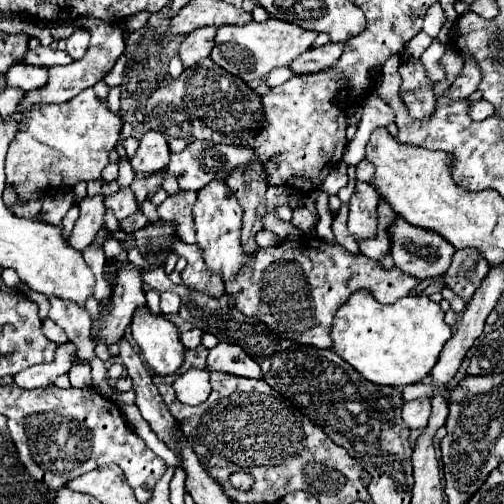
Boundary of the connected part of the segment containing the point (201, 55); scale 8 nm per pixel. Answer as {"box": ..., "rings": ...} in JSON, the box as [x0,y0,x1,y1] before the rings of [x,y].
{"box":[180,27,216,67],"rings":[[[202,27],[200,31],[194,31],[188,35],[182,45],[180,45],[180,59],[184,67],[194,67],[202,59],[210,57],[210,51],[214,47],[214,37],[216,37],[216,27]]]}

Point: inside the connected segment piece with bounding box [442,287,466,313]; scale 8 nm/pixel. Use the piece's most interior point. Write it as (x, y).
(456, 303)

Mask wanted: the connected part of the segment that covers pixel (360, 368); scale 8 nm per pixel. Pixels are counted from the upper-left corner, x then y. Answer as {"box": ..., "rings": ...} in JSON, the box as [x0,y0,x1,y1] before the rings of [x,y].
{"box":[332,291,452,387],"rings":[[[368,291],[354,293],[336,313],[332,323],[334,351],[370,383],[404,387],[420,383],[436,365],[452,329],[444,323],[444,311],[426,295],[398,299],[392,305],[378,303]]]}

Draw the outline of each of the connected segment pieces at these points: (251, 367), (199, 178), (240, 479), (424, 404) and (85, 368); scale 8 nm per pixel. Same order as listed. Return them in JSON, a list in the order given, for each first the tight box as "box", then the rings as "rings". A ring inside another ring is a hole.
[{"box":[208,341,262,379],"rings":[[[220,341],[216,347],[210,349],[208,369],[236,375],[236,377],[248,377],[248,379],[260,379],[262,377],[260,365],[254,359],[250,359],[242,347],[230,345],[224,341]]]},{"box":[166,141,258,191],"rings":[[[192,141],[190,145],[186,145],[184,151],[170,155],[170,163],[166,171],[178,179],[182,189],[198,191],[204,185],[208,185],[212,179],[226,179],[234,167],[246,167],[256,159],[258,155],[250,147],[234,147],[234,145],[224,145],[224,143],[204,145],[202,141]]]},{"box":[230,473,254,491],"rings":[[[234,473],[230,477],[230,483],[234,489],[240,489],[240,491],[250,491],[252,485],[254,485],[254,477],[250,477],[248,473]]]},{"box":[402,399,430,431],"rings":[[[414,399],[414,401],[406,403],[402,409],[404,423],[410,429],[418,429],[418,431],[422,431],[426,427],[428,415],[430,415],[430,399]]]},{"box":[68,365,92,389],"rings":[[[72,365],[70,371],[68,371],[68,379],[70,379],[70,385],[72,387],[78,387],[78,389],[86,389],[86,387],[92,387],[92,381],[90,381],[90,365]]]}]

